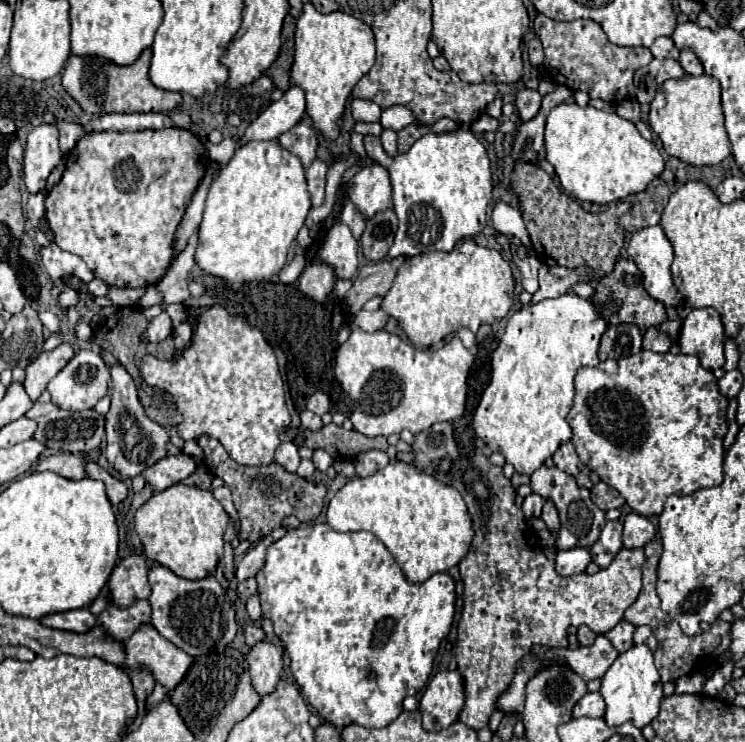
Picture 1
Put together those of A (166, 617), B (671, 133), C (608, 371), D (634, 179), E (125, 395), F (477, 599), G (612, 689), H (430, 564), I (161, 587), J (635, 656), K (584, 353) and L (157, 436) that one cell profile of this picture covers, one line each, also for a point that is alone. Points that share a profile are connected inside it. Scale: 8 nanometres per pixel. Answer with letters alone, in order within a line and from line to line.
A I
B
C
D
E L
F
G J
H
K

